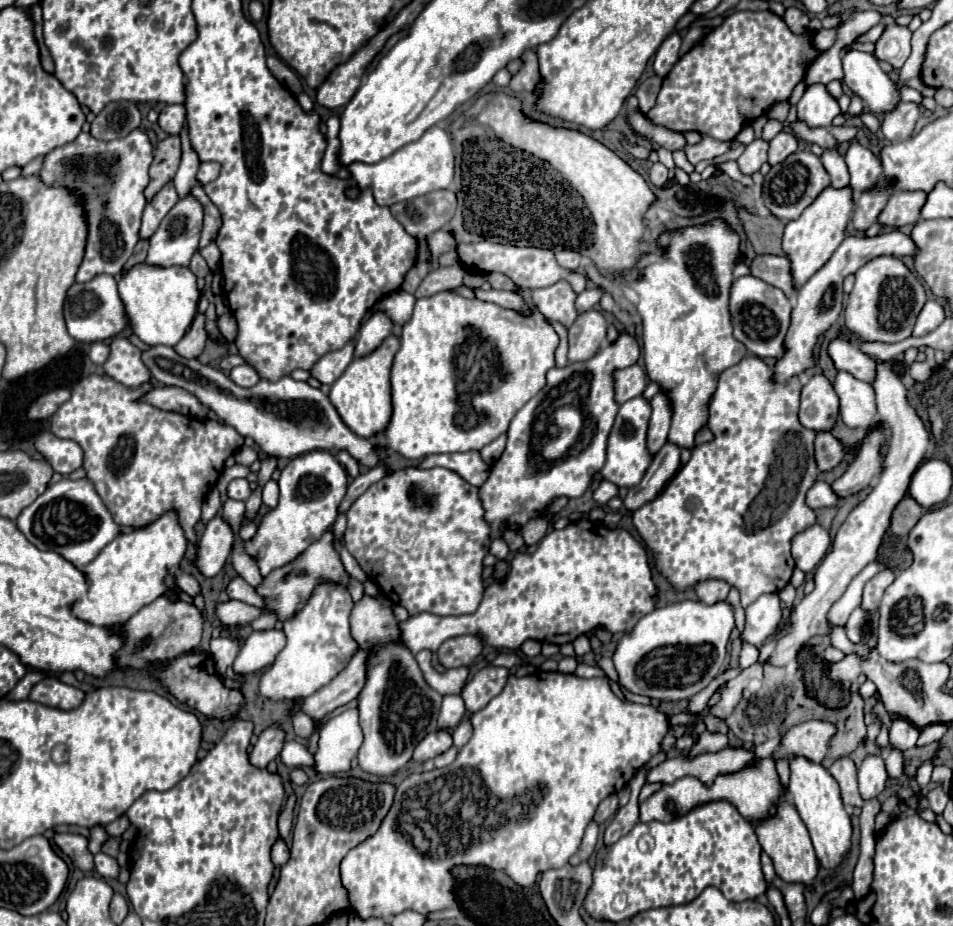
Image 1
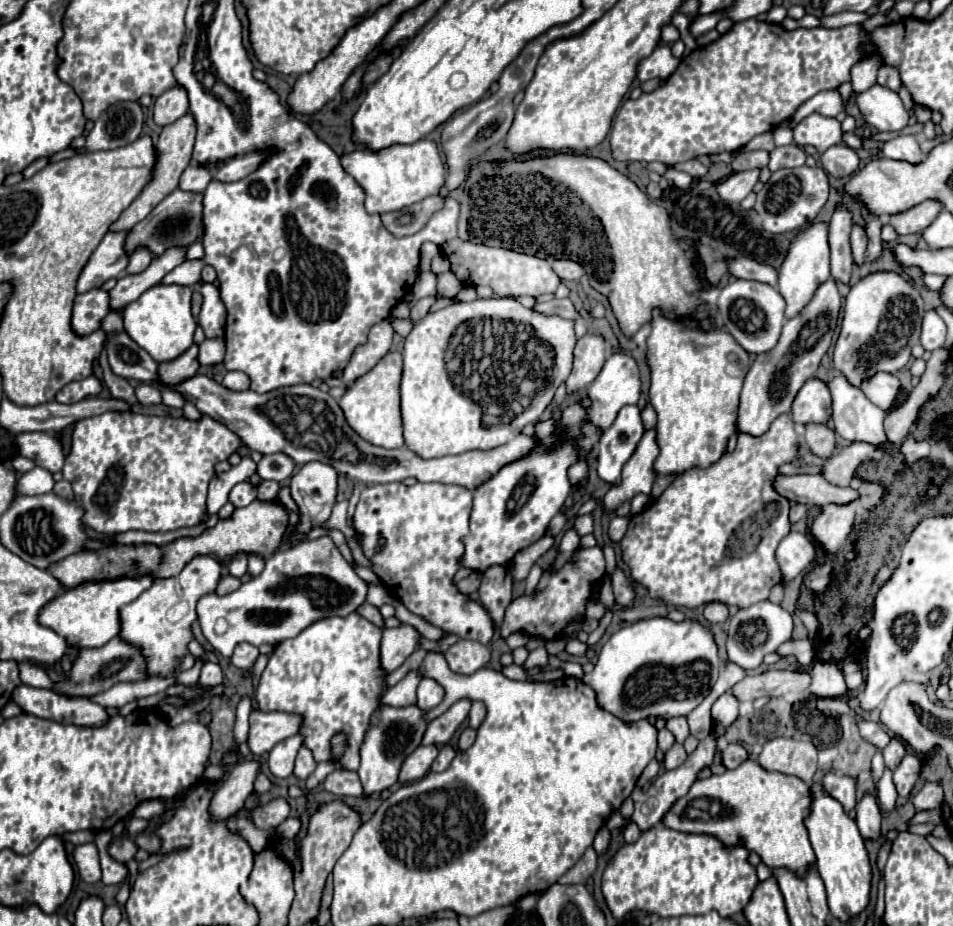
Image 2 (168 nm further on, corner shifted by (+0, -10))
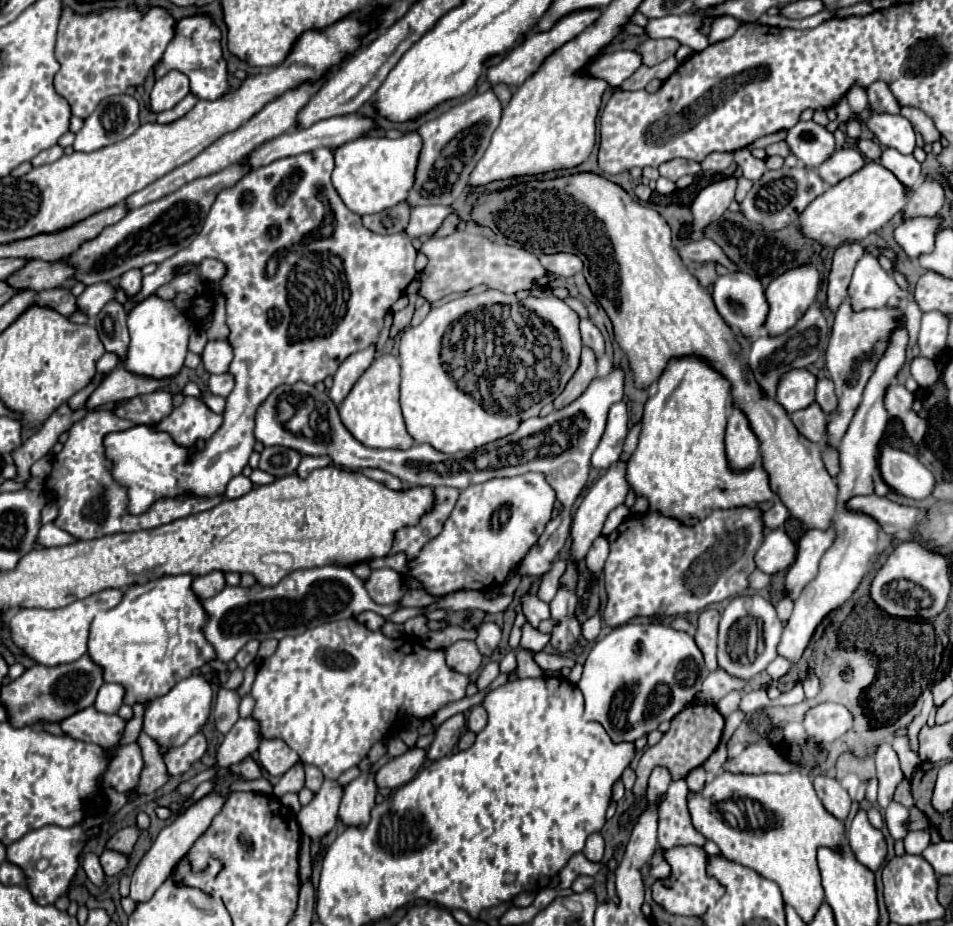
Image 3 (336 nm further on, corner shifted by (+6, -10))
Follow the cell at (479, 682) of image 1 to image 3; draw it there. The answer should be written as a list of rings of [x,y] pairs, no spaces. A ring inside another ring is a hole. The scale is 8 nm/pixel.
[[[474,706],[468,714],[466,726],[470,732],[480,732],[486,726],[486,710],[482,706]]]

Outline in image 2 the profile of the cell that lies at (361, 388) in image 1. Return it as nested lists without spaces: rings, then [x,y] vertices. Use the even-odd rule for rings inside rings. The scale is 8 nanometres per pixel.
[[[388,352],[368,374],[358,378],[342,396],[340,408],[348,418],[348,424],[360,438],[374,446],[400,448],[404,446],[402,418],[400,418],[400,378],[402,378],[402,354]]]

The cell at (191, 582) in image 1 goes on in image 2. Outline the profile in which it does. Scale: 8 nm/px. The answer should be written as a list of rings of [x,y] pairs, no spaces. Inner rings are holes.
[[[330,538],[302,540],[292,546],[284,542],[284,546],[266,560],[262,574],[244,582],[232,594],[202,596],[198,600],[198,620],[202,634],[214,650],[230,658],[240,642],[276,646],[282,640],[294,638],[312,622],[330,616],[344,618],[366,602],[366,592],[368,584],[362,582],[354,568],[342,558]]]

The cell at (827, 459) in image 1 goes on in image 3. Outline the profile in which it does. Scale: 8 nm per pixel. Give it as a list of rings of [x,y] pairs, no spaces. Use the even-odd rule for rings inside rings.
[[[814,402],[812,406],[798,410],[790,414],[794,426],[798,432],[808,438],[810,442],[822,442],[826,436],[826,414],[820,410],[820,406]]]

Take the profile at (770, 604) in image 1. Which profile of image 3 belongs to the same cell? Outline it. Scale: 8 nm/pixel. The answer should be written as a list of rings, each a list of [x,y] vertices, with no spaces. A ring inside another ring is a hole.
[[[760,594],[752,596],[736,596],[724,610],[720,618],[720,634],[718,634],[718,664],[728,674],[750,680],[760,674],[768,662],[772,662],[778,652],[778,642],[782,638],[782,622],[776,614],[776,608],[770,600],[762,598]]]

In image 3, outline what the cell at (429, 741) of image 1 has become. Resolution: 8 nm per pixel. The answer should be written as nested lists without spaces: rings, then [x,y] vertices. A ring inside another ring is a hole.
[[[418,746],[410,748],[406,754],[390,760],[388,764],[384,764],[378,770],[376,784],[380,788],[390,788],[390,790],[404,786],[406,782],[410,782],[418,774],[424,760],[426,760],[426,750],[422,750]]]

